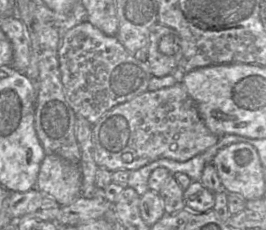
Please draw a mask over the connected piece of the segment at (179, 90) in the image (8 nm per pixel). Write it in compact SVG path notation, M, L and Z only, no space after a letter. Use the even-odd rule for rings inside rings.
M182 83L156 91L146 91L113 107L92 124L91 133L96 164L100 169L112 172L138 170L159 159L189 161L214 146L218 138L201 119L194 100ZM126 153L132 154L134 159L124 161L122 155Z

